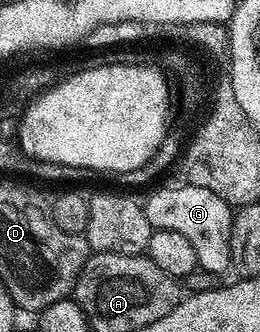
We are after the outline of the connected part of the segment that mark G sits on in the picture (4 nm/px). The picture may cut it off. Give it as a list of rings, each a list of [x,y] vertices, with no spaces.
[[[175,183],[165,189],[156,189],[143,202],[146,219],[150,219],[153,230],[165,229],[178,231],[194,247],[194,255],[198,255],[199,268],[224,275],[232,269],[230,255],[230,235],[234,209],[226,199],[219,198],[213,191],[205,187],[196,187],[187,183]]]

